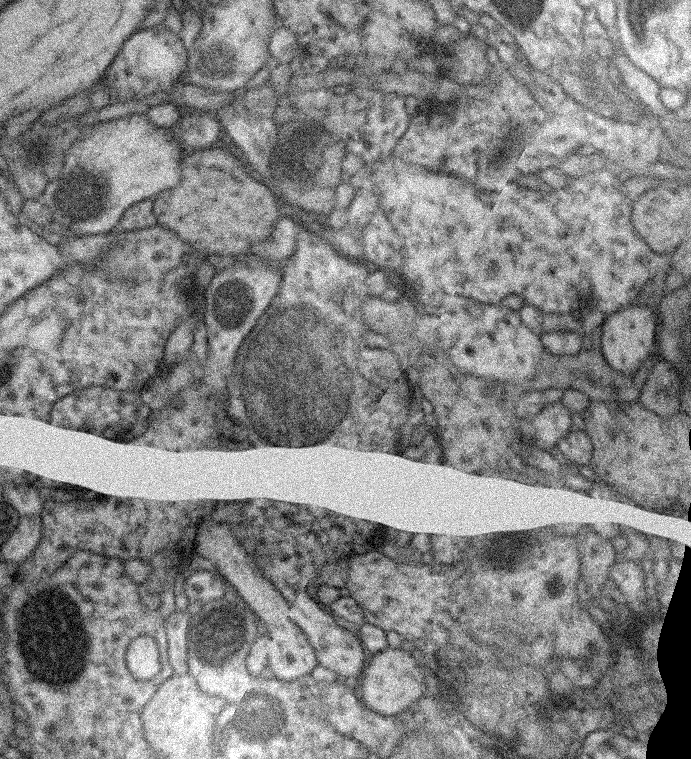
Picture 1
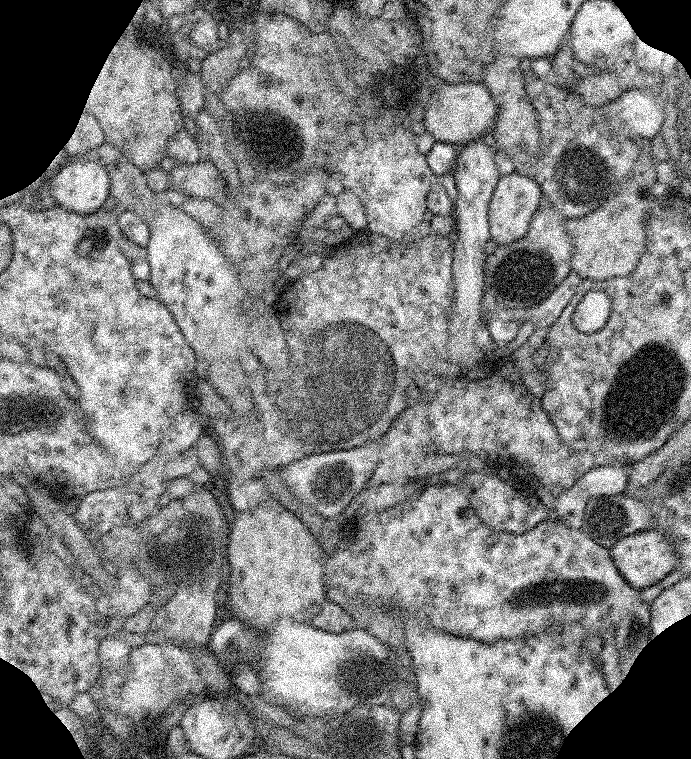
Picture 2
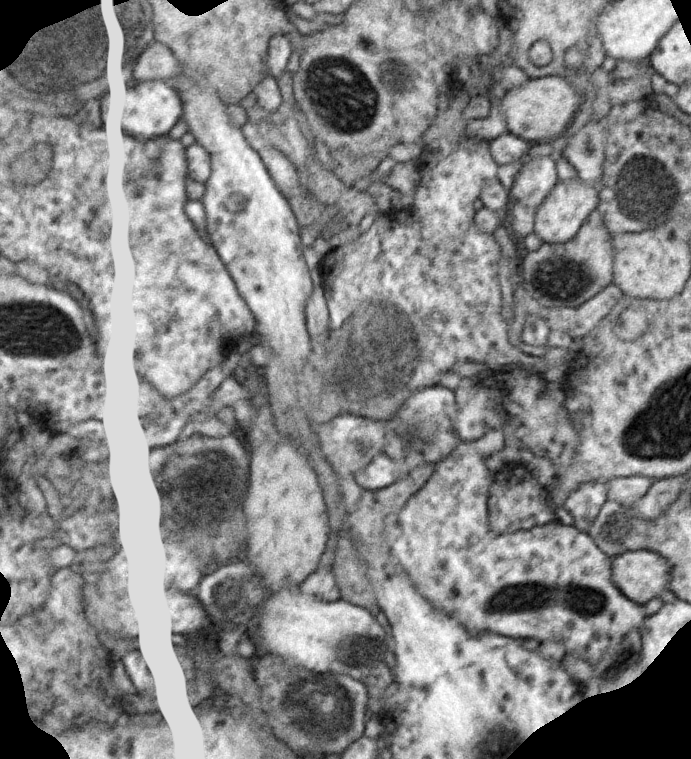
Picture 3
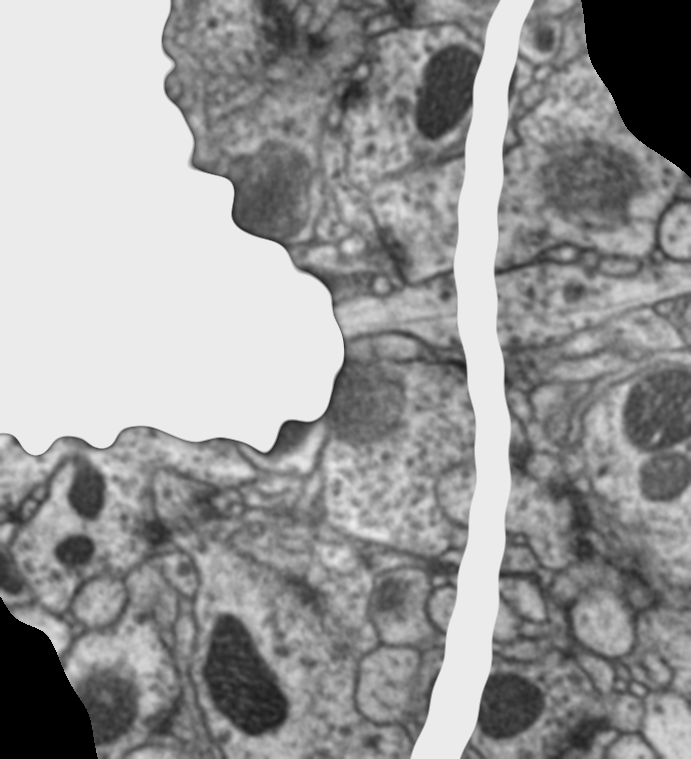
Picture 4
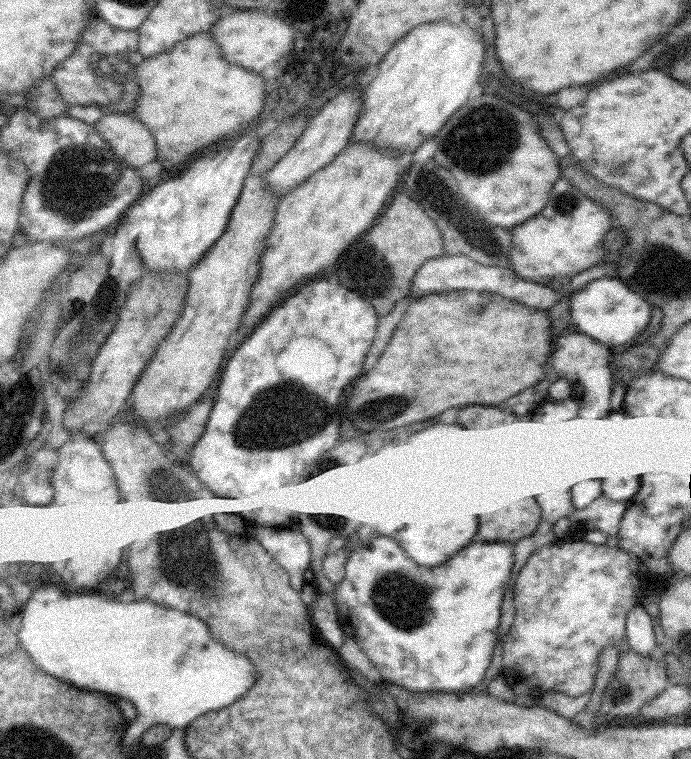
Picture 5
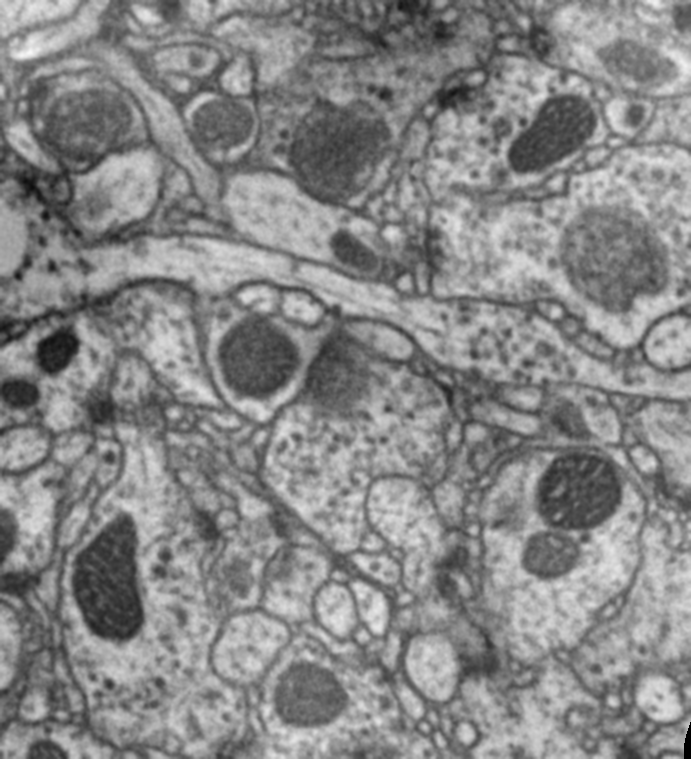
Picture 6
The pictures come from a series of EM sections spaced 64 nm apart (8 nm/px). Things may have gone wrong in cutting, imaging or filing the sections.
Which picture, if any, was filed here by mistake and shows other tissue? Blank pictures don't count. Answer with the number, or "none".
5

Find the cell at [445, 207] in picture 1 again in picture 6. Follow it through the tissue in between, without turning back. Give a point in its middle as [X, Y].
[640, 237]

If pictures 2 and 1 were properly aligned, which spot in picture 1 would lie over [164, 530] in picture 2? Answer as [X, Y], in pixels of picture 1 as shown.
[326, 155]

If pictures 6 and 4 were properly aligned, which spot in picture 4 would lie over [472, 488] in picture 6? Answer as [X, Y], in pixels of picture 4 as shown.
[563, 449]

